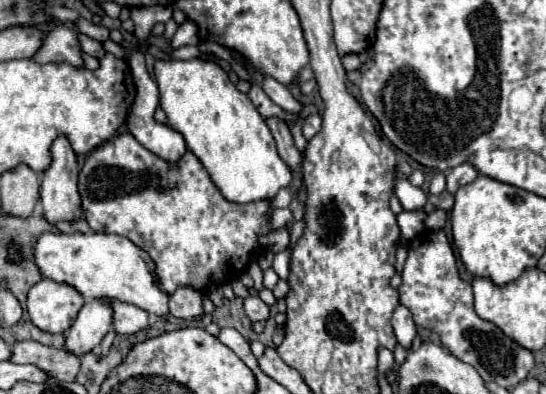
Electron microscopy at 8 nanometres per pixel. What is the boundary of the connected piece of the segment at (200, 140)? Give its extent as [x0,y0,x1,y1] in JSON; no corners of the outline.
[155,60,291,204]

